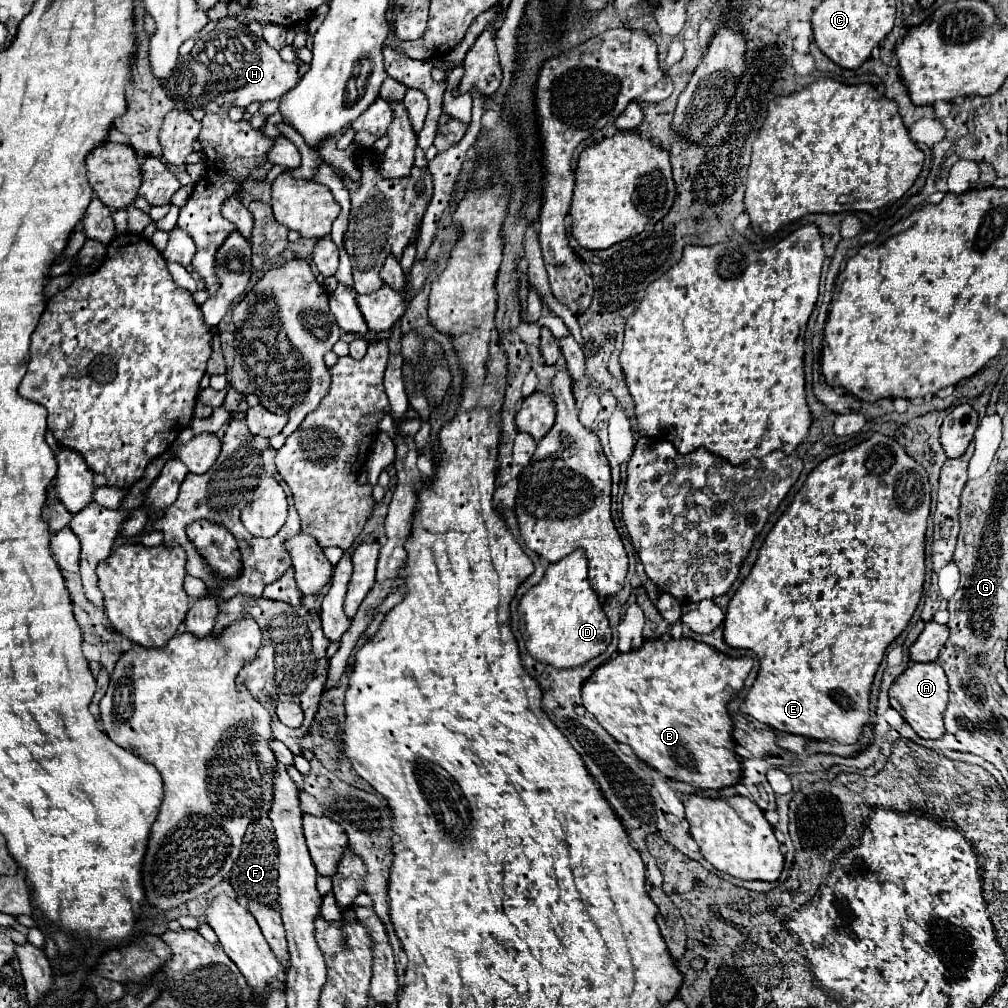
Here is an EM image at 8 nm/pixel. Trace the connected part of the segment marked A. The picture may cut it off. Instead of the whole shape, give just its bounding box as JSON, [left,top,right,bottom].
[889,662,947,740]

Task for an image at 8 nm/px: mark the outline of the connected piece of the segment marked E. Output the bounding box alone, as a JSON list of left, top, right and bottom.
[723,434,931,744]

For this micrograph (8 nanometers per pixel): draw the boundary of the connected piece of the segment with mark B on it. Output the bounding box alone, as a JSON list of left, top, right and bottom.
[583,638,751,790]

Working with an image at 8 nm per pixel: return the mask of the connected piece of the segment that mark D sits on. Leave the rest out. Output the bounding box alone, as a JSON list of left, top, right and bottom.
[519,548,611,668]

